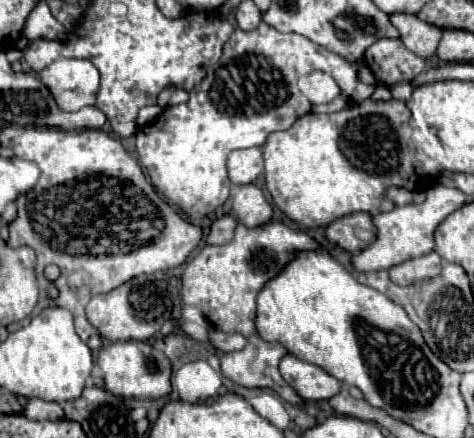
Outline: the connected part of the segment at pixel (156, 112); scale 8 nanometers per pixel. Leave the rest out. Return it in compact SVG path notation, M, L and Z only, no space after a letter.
M146 106L146 108L142 108L138 112L138 126L144 126L144 124L156 120L160 116L160 112L162 112L160 106Z

